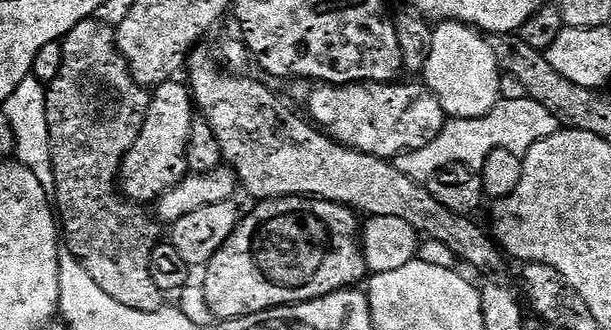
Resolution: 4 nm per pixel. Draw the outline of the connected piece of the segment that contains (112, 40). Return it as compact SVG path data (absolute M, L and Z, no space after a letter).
M97 17L87 18L75 25L60 40L60 44L63 49L63 69L59 69L59 77L47 85L45 96L47 125L51 129L51 161L55 173L55 189L51 197L55 202L64 250L71 252L83 269L91 273L95 285L99 285L107 297L115 297L115 301L127 305L128 309L139 309L143 313L159 311L166 306L167 295L151 277L151 253L162 238L162 228L150 212L150 216L145 212L148 210L144 206L125 198L119 190L121 163L143 129L150 92L133 80L127 61L117 48L114 28L100 23Z

